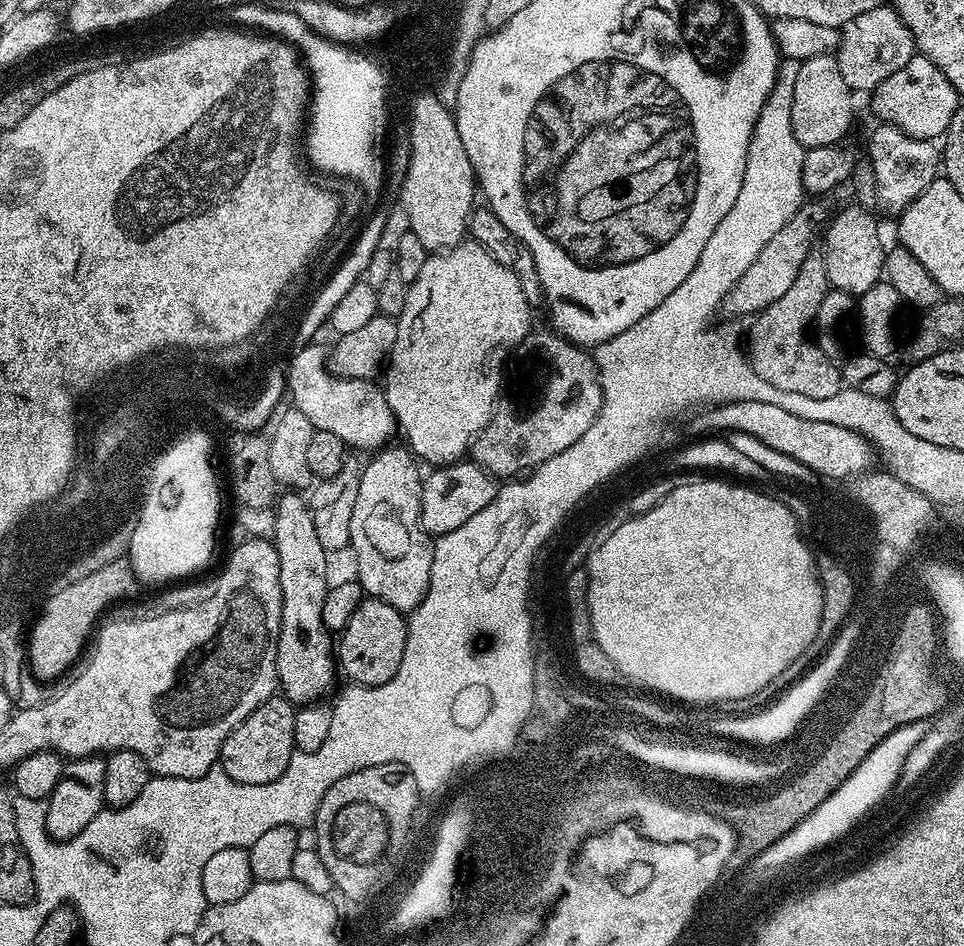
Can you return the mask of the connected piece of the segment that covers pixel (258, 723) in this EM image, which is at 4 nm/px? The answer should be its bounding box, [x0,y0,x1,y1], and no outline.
[219,695,296,784]

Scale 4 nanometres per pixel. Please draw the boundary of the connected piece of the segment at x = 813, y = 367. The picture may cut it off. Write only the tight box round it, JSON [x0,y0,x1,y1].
[746,255,842,398]

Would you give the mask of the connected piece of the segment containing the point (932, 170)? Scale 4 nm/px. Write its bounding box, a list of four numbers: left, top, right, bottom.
[868,122,942,214]

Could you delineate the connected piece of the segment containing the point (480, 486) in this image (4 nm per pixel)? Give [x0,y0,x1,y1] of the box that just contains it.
[423,458,498,538]

